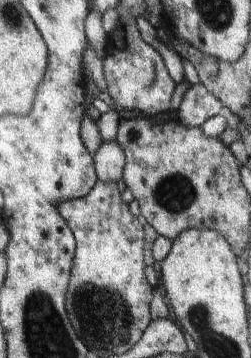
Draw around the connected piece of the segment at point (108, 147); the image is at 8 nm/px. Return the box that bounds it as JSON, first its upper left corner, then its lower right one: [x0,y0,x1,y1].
[93,141,125,183]

